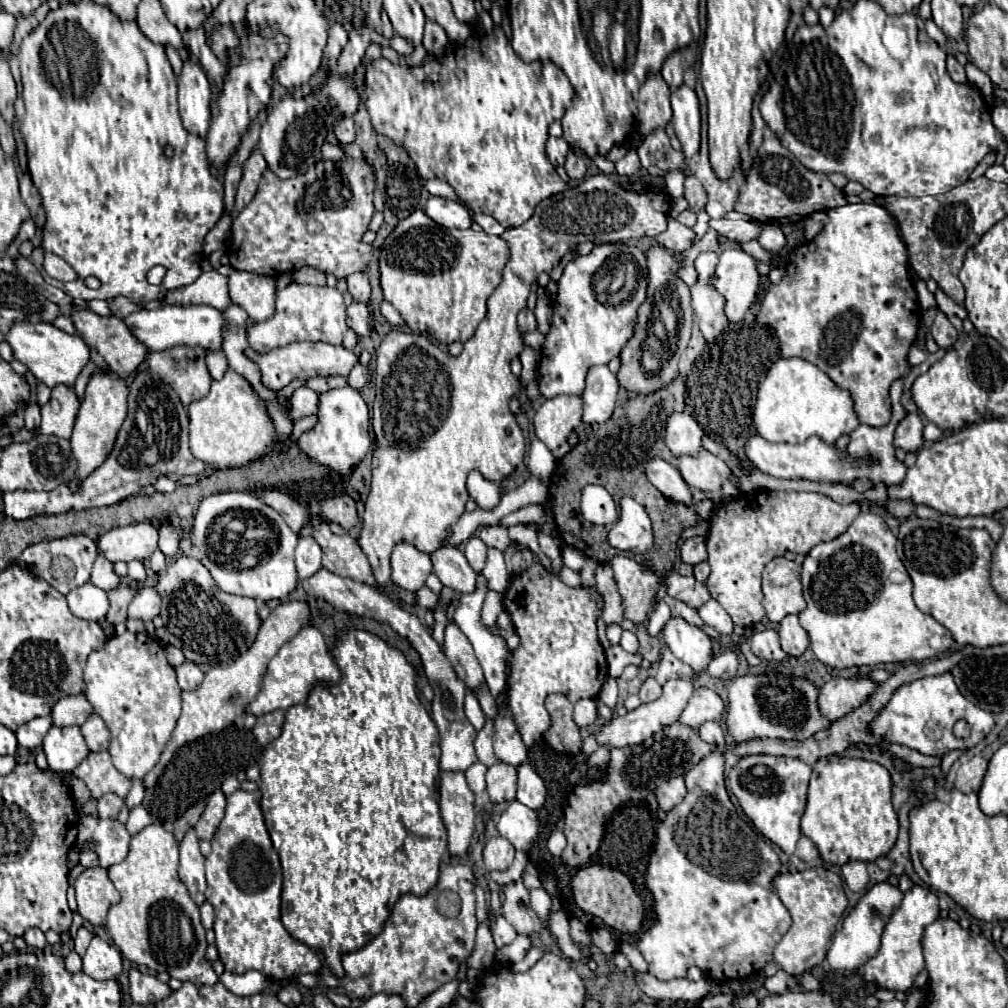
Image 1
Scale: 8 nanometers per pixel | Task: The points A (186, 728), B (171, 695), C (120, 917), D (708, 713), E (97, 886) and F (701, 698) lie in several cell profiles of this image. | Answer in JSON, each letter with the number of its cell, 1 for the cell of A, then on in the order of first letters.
{"A":1,"B":2,"C":3,"D":4,"E":5,"F":4}

